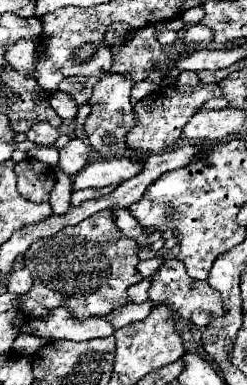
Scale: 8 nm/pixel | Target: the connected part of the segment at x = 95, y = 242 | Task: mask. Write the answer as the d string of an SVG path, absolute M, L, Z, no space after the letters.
M101 210L75 226L65 226L61 232L37 240L23 254L23 264L33 276L33 288L19 304L23 314L41 316L65 306L83 321L91 316L106 316L108 307L124 306L129 302L127 288L143 280L135 268L139 262L137 250L137 242L115 226L109 210Z

